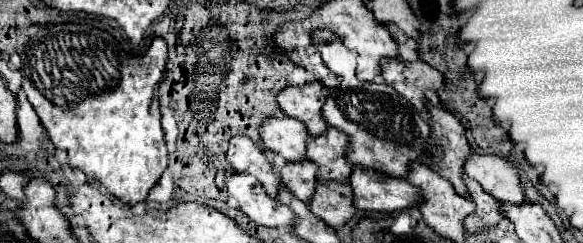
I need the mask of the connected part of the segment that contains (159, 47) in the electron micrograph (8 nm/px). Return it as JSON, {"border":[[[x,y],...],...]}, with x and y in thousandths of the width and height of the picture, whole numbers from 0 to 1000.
{"border":[[[98,99],[98,123],[84,140],[84,156],[77,173],[67,181],[67,198],[43,198],[36,214],[36,239],[39,239],[39,272],[36,272],[36,305],[39,305],[39,370],[50,403],[50,420],[57,428],[63,477],[70,486],[70,510],[74,527],[81,535],[81,560],[84,576],[94,593],[94,609],[105,609],[115,626],[118,642],[118,675],[125,691],[136,691],[142,700],[149,724],[160,724],[170,757],[180,765],[180,782],[187,798],[194,798],[197,815],[204,815],[208,831],[214,831],[221,856],[238,840],[238,831],[249,831],[252,823],[252,798],[259,790],[259,774],[273,749],[276,716],[283,708],[286,691],[286,601],[283,601],[283,576],[280,576],[280,535],[276,535],[276,477],[259,477],[256,444],[259,444],[259,412],[262,412],[262,387],[266,387],[266,362],[276,346],[280,313],[283,313],[283,272],[286,272],[286,181],[280,173],[280,156],[266,156],[259,198],[252,206],[252,222],[232,239],[232,230],[221,230],[214,214],[190,214],[190,206],[208,206],[208,198],[190,198],[184,181],[184,148],[177,123],[170,115],[160,115],[153,99]]]}

